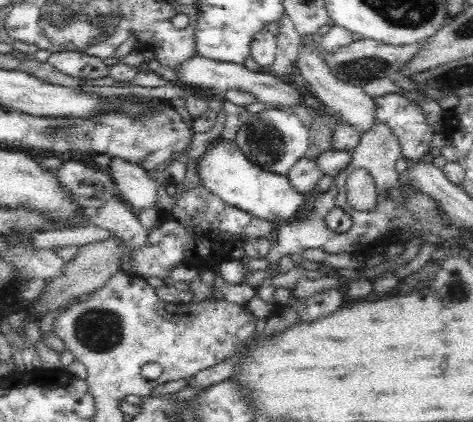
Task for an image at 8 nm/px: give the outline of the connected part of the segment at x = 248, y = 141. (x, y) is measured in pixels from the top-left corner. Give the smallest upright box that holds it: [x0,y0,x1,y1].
[236,109,309,175]

